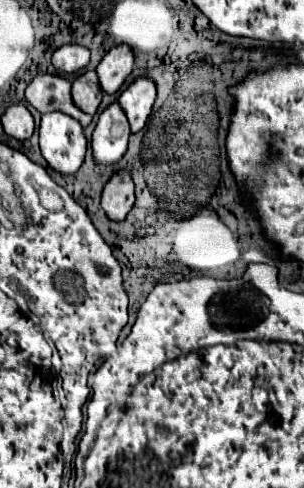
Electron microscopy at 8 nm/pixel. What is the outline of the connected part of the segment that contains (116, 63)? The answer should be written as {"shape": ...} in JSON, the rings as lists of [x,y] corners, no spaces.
{"shape":[[[125,43],[115,45],[109,49],[109,53],[101,59],[97,65],[97,75],[99,75],[99,85],[105,93],[115,93],[121,89],[129,73],[133,71],[135,65],[135,55],[133,49]]]}

